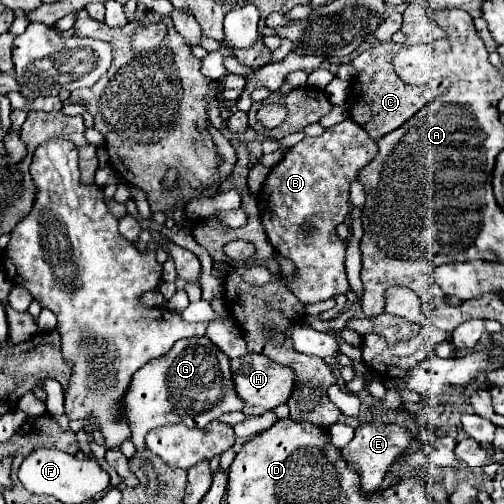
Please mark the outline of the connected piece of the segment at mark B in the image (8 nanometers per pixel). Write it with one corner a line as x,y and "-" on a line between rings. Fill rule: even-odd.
345,120
317,138
305,136
289,148
279,164
275,164
259,192
261,224
273,248
295,264
293,278
285,280
273,274
273,282
289,288
303,304
321,302
335,294
347,294
349,282
345,274
345,242
339,240
335,228
349,214
349,188
357,172
377,154
377,142
353,120

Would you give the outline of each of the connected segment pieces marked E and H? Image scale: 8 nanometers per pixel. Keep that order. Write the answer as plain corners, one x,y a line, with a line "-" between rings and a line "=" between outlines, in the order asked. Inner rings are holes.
363,422
355,428
355,438
341,448
341,454
345,458
345,462
349,462
349,466
359,474
361,478
361,490
365,494
371,494
379,488
383,476
387,474
389,466
393,464
393,460
403,454
403,450
411,444
411,434
407,428
399,426
399,424
383,424
383,422
=
245,354
243,358
231,360
231,372
235,382
235,392
245,402
241,412
247,416
259,416
265,414
267,410
285,404
293,392
293,382
295,382
295,374
291,374
293,370
279,366
261,354

